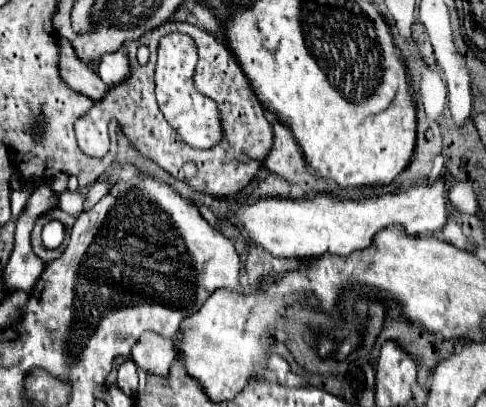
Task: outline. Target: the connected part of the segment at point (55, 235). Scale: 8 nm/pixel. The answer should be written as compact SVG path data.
M50 222L44 230L44 240L46 240L46 248L58 248L62 244L62 224L58 222Z

